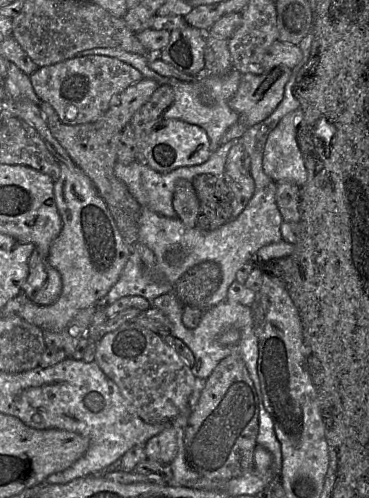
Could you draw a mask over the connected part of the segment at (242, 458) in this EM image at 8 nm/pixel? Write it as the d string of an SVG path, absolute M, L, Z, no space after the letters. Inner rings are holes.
M241 356L223 359L206 380L185 429L183 460L201 477L229 481L254 470L259 431L259 406L253 382Z

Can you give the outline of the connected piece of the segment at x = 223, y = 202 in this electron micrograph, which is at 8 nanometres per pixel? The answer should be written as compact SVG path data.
M201 174L191 183L199 200L198 229L214 231L231 220L234 197L223 177Z

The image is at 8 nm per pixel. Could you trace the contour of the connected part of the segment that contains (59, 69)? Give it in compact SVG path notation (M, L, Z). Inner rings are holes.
M101 55L74 57L39 67L30 75L31 84L39 100L49 103L59 120L68 125L95 123L107 112L120 93L142 79L141 72L133 66Z

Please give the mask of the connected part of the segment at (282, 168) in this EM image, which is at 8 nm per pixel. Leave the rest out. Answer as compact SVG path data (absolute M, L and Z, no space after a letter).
M294 110L285 115L268 136L263 170L276 183L292 182L301 187L307 180L304 159L297 143L297 130L302 119L302 110Z

